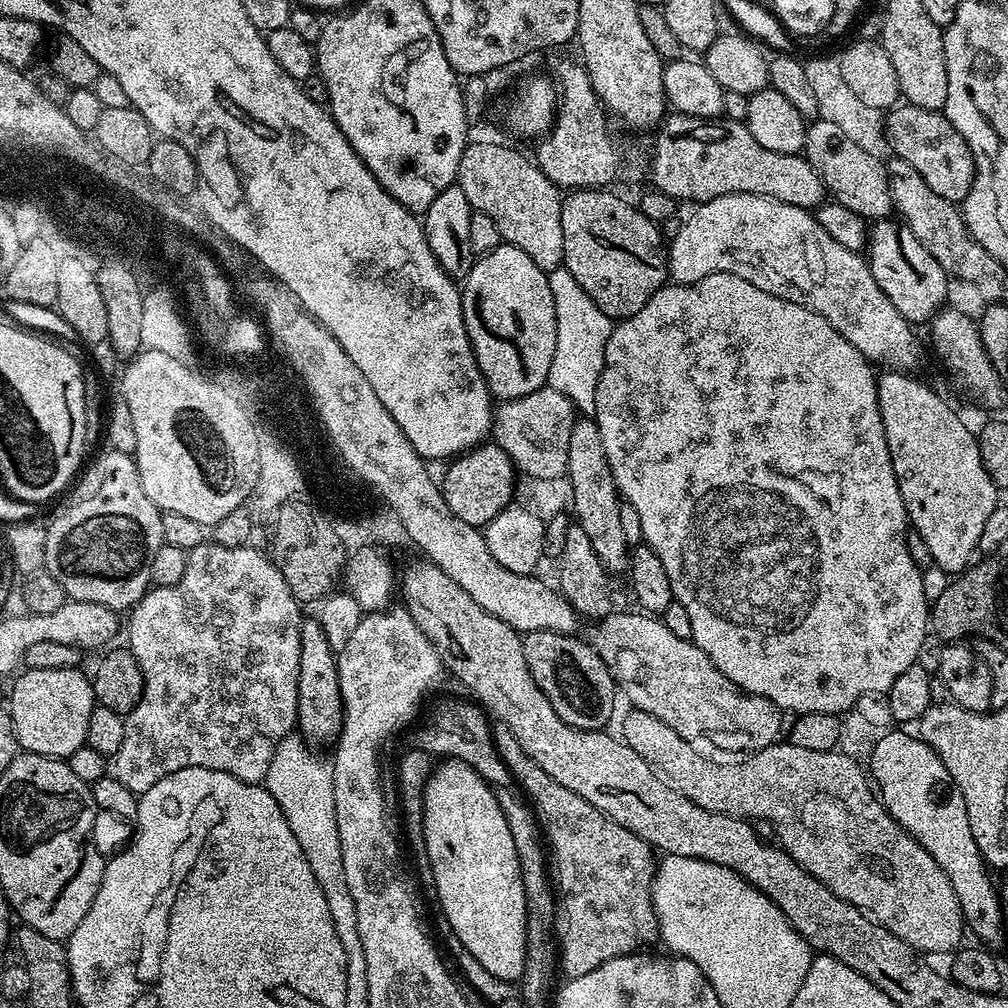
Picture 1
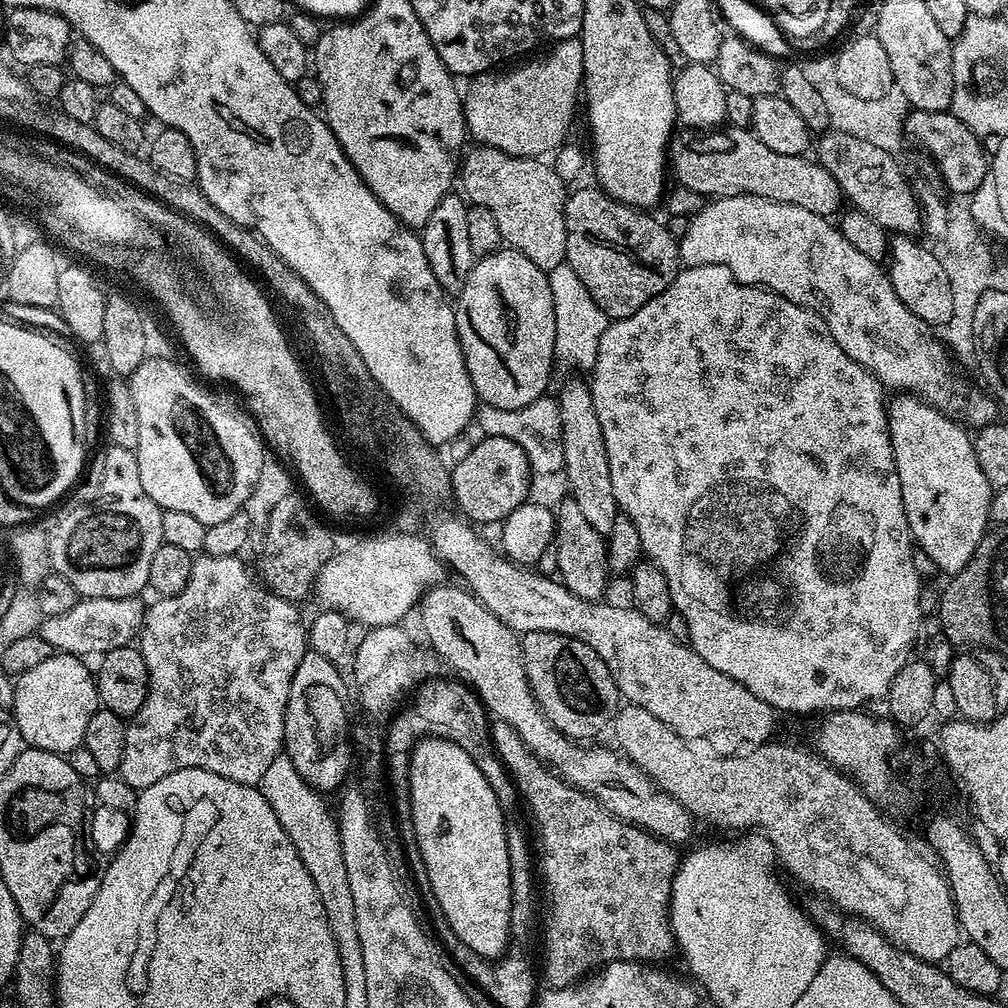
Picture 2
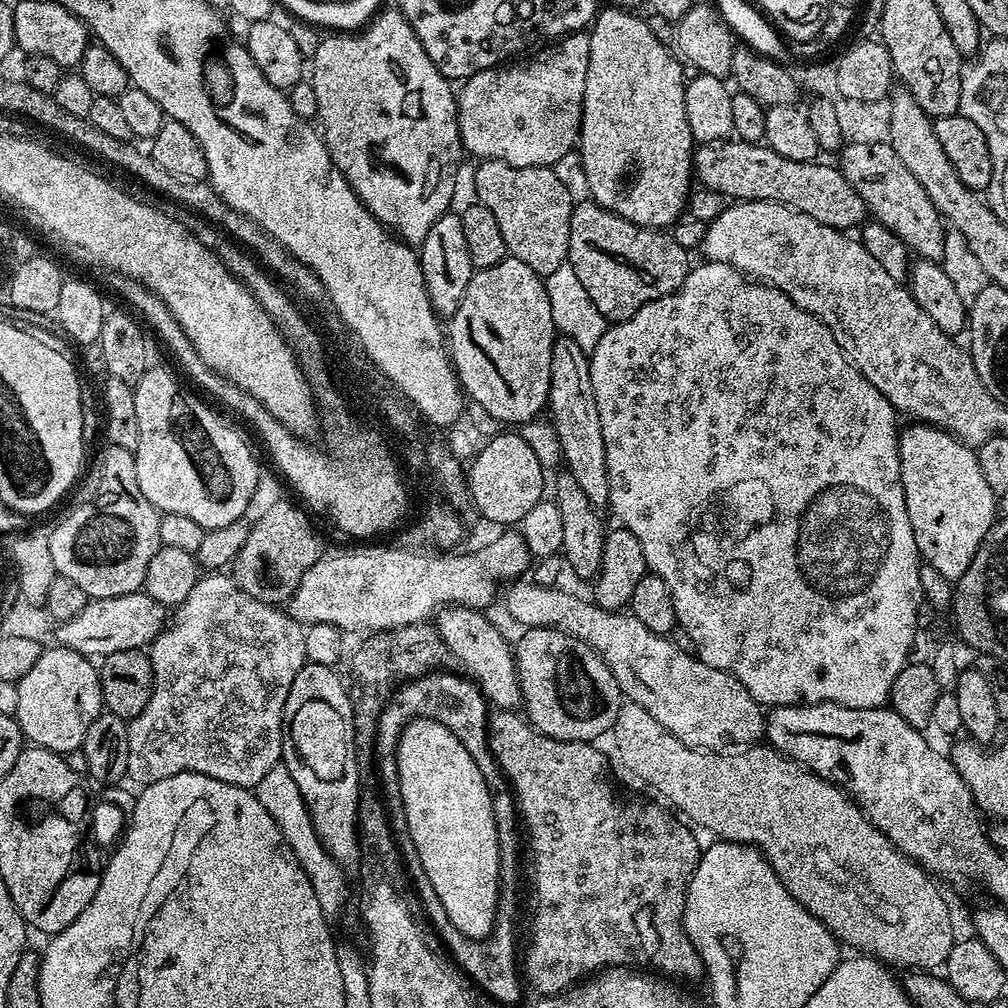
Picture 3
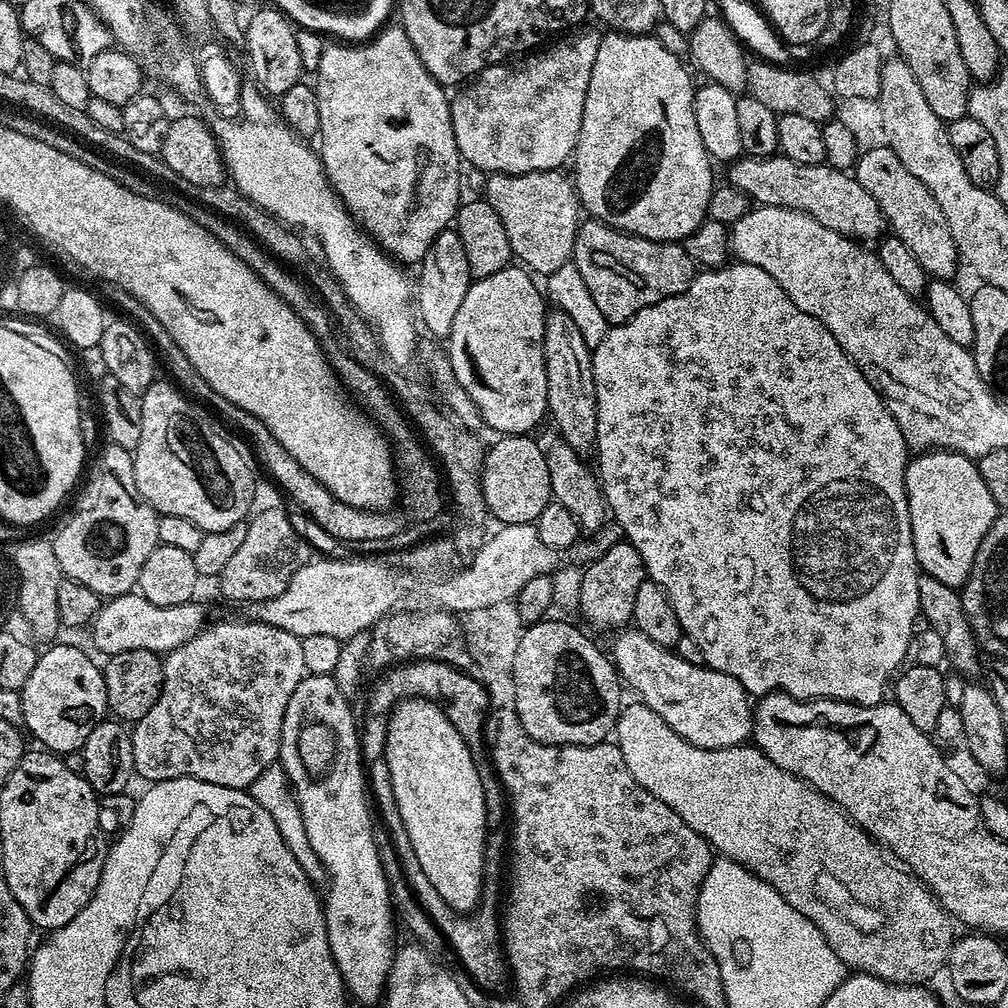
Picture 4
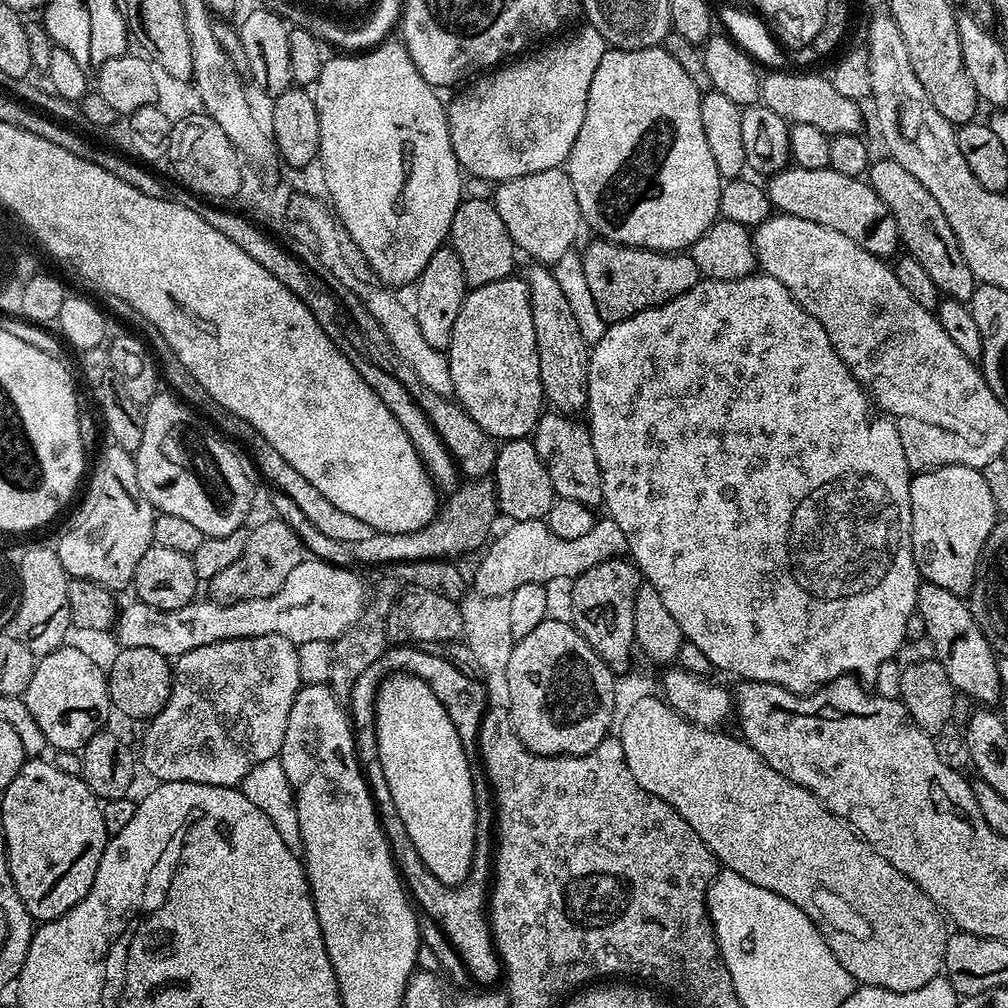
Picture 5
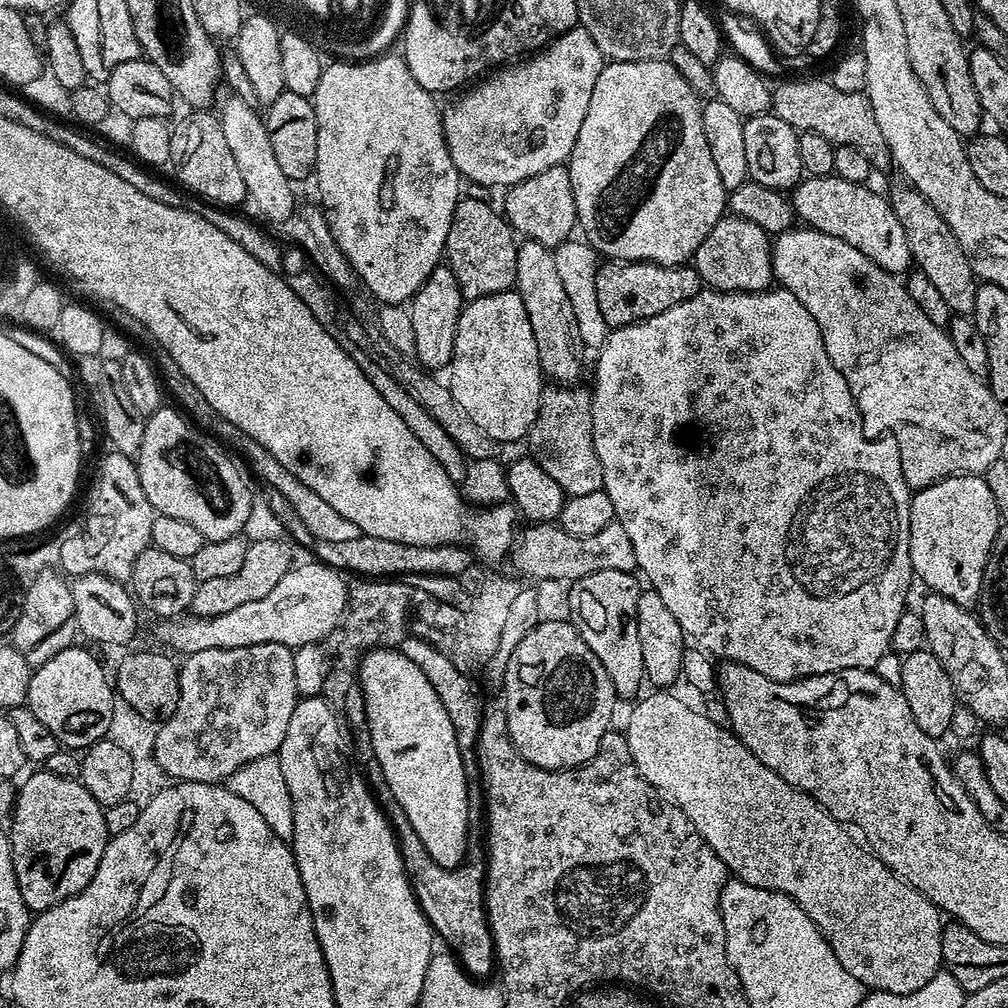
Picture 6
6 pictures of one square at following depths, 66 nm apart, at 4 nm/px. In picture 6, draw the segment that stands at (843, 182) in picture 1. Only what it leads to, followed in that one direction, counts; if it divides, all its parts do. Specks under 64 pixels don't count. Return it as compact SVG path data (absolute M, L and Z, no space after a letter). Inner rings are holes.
M903 186L890 192L892 209L898 214L898 222L902 222L902 230L906 230L906 242L910 242L910 254L915 267L930 278L931 284L937 288L946 306L958 316L972 316L974 313L974 298L978 281L962 246L958 246L958 238L946 226L942 214L934 210L934 206L918 189Z

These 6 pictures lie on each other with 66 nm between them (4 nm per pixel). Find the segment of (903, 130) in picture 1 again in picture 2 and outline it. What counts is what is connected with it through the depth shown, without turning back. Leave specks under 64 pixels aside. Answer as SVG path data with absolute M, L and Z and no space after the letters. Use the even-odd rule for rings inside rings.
M951 110L946 112L917 112L907 113L907 135L913 136L926 151L932 155L944 184L953 192L956 198L968 198L982 186L988 177L989 155L984 150L984 143L966 126L966 122L958 119Z

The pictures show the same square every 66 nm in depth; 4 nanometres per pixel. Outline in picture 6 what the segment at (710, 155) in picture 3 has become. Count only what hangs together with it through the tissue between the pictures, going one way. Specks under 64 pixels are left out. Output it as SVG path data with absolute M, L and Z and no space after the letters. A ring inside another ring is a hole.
M834 175L808 176L791 189L790 203L807 227L830 234L830 238L850 242L854 250L862 250L862 254L882 270L904 274L913 267L910 242L906 242L906 230L902 230L902 222L898 222L898 214L894 214L891 199L887 195L879 196L872 186L846 182Z

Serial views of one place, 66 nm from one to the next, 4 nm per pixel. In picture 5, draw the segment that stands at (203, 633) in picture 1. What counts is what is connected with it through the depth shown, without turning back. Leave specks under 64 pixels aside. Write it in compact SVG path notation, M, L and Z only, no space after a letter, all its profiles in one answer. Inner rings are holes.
M270 634L269 636L247 636L246 638L234 638L233 640L223 640L214 642L210 646L198 646L198 650L190 650L186 654L175 657L172 670L172 689L170 698L166 702L164 709L147 721L144 732L144 741L138 747L138 760L144 768L153 776L153 781L163 782L198 782L199 784L209 784L210 786L222 786L231 788L239 786L258 766L258 762L266 762L279 757L280 747L286 738L286 722L290 722L290 706L294 706L294 698L300 693L302 681L298 674L298 654L297 645L292 644L286 638L279 634Z

